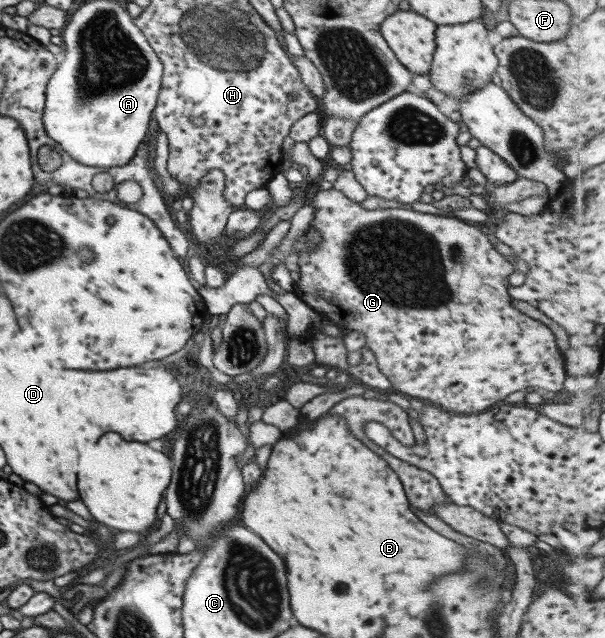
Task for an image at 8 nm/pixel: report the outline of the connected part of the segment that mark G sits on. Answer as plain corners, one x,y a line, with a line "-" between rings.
333,189
317,191
311,200
314,208
313,218
309,227
315,227
321,235
321,240
313,246
313,250
299,250
297,252
299,266
299,282
295,283
294,292
302,302
309,305
317,314
325,316
333,326
346,331
357,331
365,335
365,345
375,357
377,368
387,377
393,391
408,399
417,399
423,404
439,406
447,412
459,414
480,413
484,408
492,408
495,403
505,400
511,392
517,390
528,391
541,388
564,396
573,391
567,382
564,360
559,352
551,330
541,322
521,313
510,302
507,277
514,272
515,266
503,255
497,253
492,242
479,227
467,225
455,216
446,214
428,214
417,212
413,208
403,209
400,206
384,209
365,210
359,202
352,202
340,191

